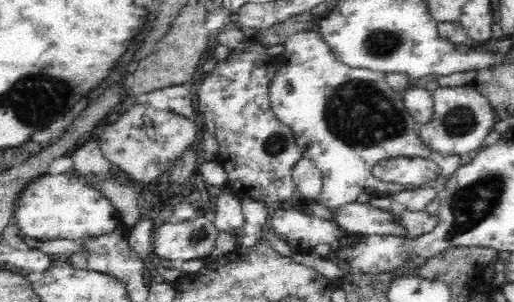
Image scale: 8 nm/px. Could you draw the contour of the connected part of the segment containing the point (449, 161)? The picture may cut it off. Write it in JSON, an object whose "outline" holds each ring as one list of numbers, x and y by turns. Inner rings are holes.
{"outline":[[302,31,293,34,285,43,284,51,277,57,279,71,273,77,269,87,269,100,279,120,291,127,301,148,302,157,311,159,322,173,322,190,317,202,326,207,355,201,361,193,370,197,389,197,395,182,383,181,383,187,377,187,378,178,373,175,377,163,393,158,423,158,435,162,440,167,440,174,433,183,440,191,451,179,455,170,461,165,459,155,442,155,423,144,420,137,420,126,404,106,403,91,395,91,383,72,351,67,341,63,331,48,325,43,322,33]]}

